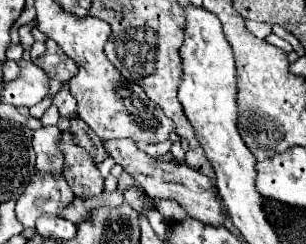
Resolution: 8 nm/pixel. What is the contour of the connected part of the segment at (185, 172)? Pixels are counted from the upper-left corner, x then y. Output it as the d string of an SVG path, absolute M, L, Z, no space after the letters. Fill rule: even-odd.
M131 139L105 141L105 147L107 147L109 155L115 159L115 163L119 163L129 175L133 175L133 179L147 191L149 197L153 197L153 199L175 199L193 219L199 219L203 223L221 225L227 219L227 213L221 211L217 191L213 191L215 189L213 183L205 175L189 169L185 163L183 165L175 165L173 161L159 163L159 161L151 159L149 155L145 155L143 151L139 151Z

